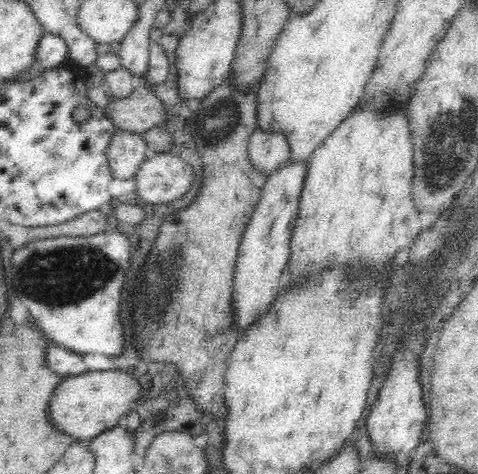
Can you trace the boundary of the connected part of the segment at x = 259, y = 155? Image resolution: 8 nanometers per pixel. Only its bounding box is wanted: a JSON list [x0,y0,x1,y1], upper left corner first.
[248,127,290,176]

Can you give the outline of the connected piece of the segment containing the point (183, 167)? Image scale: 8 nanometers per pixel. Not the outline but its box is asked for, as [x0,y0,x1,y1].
[134,153,195,204]

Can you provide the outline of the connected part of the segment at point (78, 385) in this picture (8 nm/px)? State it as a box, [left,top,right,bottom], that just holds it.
[51,369,144,439]

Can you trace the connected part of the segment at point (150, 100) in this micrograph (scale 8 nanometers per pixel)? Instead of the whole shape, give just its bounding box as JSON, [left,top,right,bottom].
[104,83,168,133]

